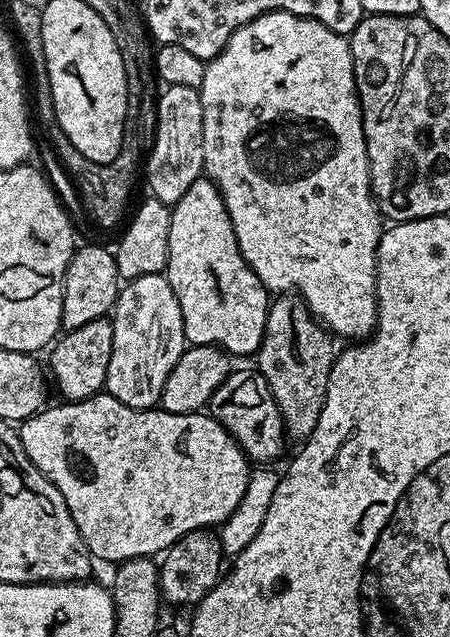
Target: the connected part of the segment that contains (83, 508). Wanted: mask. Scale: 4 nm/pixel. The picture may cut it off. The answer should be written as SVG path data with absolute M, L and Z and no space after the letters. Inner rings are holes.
M162 408L150 410L115 410L115 434L91 434L91 438L19 438L23 452L35 467L47 475L47 479L65 496L65 504L89 548L92 559L118 564L134 558L151 558L162 555L181 536L194 530L218 527L241 504L241 496L245 496L245 484L249 484L252 467L243 449L236 444L235 437L230 434L210 413L174 414Z

